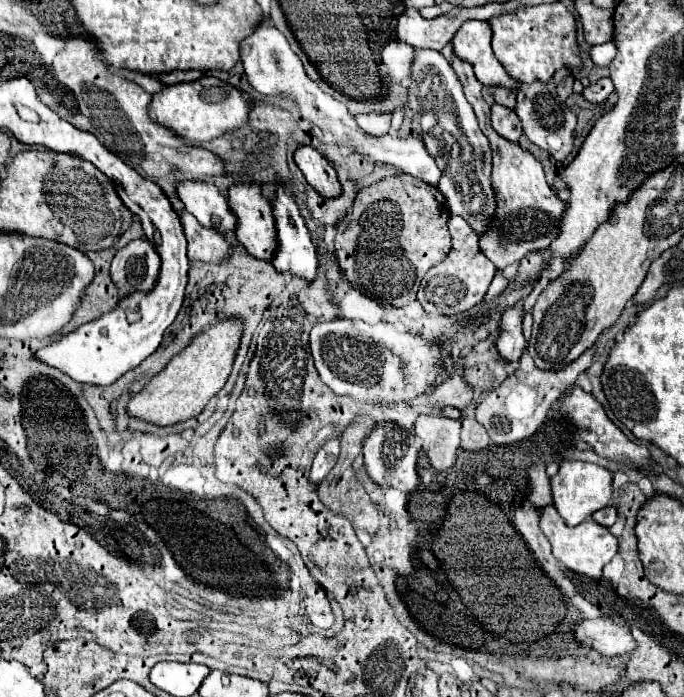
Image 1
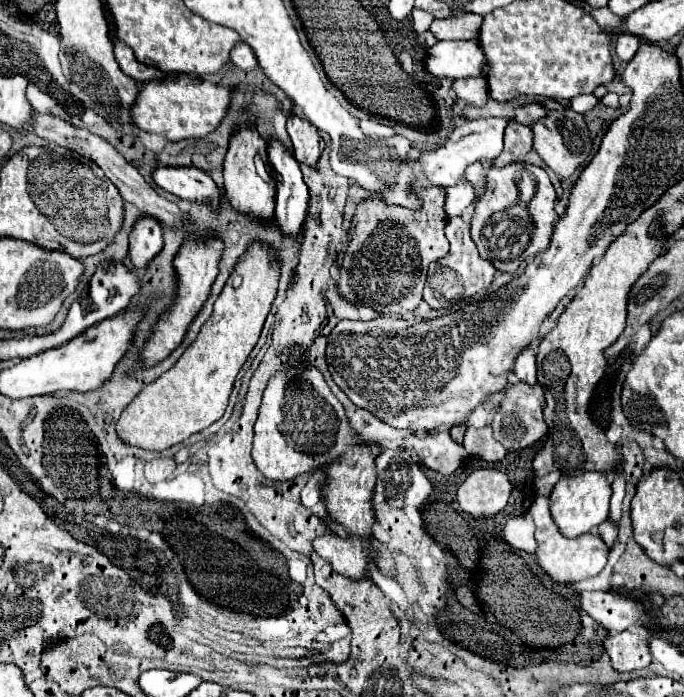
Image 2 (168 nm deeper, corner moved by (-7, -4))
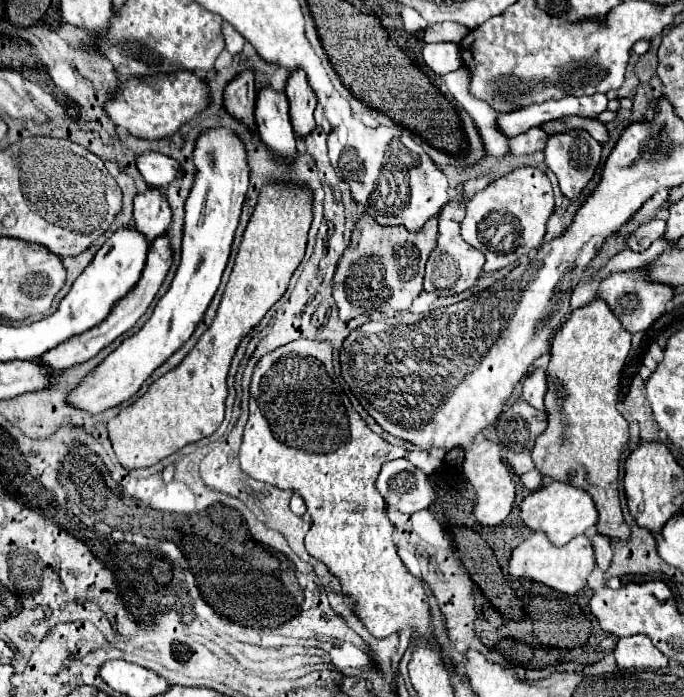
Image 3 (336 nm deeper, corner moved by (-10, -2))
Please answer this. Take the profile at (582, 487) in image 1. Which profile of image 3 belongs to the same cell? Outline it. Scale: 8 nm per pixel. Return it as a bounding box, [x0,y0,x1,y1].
[521,481,597,547]

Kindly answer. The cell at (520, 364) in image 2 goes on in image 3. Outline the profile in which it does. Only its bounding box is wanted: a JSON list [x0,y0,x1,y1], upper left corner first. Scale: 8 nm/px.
[523,369,547,411]

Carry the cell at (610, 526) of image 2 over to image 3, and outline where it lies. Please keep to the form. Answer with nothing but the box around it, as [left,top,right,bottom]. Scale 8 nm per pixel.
[591,535,613,573]

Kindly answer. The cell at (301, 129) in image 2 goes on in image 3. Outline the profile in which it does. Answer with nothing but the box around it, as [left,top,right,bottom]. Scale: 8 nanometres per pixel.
[285,69,317,137]

